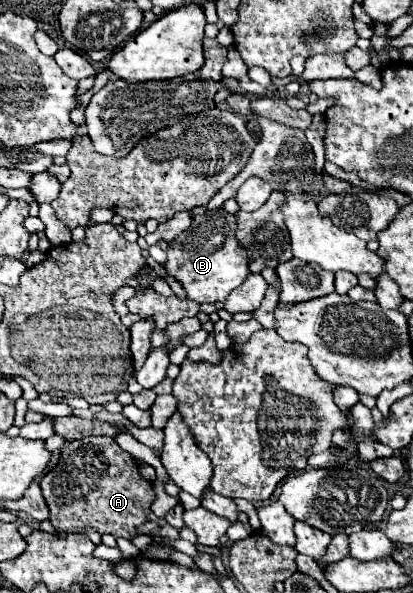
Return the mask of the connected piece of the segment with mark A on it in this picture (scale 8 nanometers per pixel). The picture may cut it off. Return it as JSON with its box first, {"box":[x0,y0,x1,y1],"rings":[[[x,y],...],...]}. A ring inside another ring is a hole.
{"box":[41,436,179,540],"rings":[[[109,436],[65,442],[61,450],[53,452],[41,480],[41,490],[51,510],[49,520],[59,532],[83,532],[85,526],[93,526],[101,534],[113,534],[115,538],[123,536],[127,540],[137,534],[149,534],[155,540],[179,538],[177,528],[151,512],[155,492],[151,482],[139,476],[135,458],[123,450],[113,452],[113,440]]]}

